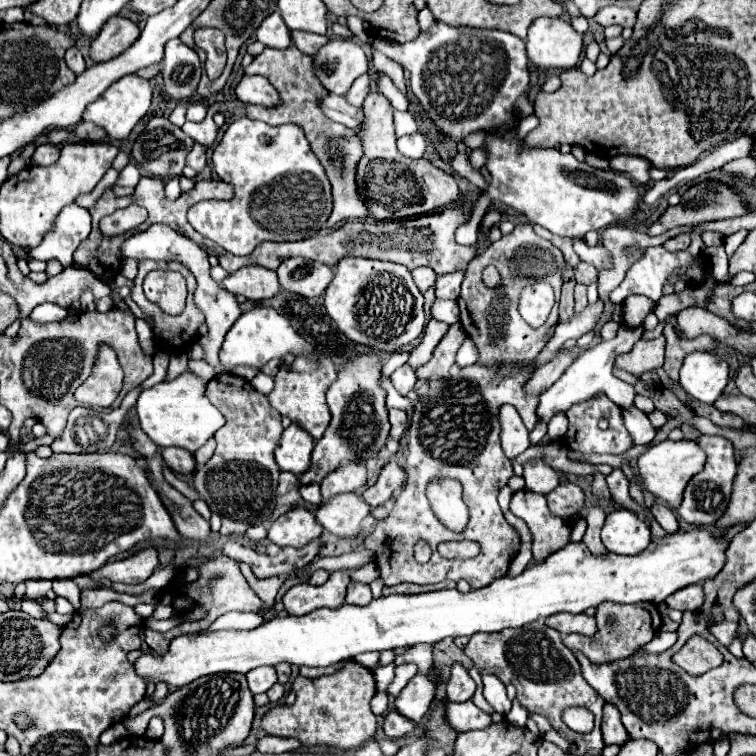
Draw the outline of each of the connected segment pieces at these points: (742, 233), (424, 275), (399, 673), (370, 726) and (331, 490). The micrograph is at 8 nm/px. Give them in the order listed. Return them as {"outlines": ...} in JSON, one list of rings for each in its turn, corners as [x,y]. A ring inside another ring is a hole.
{"outlines":[[[[738,230],[738,232],[734,232],[734,234],[730,234],[730,236],[725,237],[724,248],[726,254],[728,254],[728,258],[730,258],[730,256],[736,252],[736,248],[744,242],[746,234],[748,234],[748,230]]],[[[416,268],[416,270],[412,272],[412,276],[414,276],[416,286],[418,286],[422,292],[426,292],[428,288],[434,288],[434,284],[436,284],[436,272],[434,272],[432,268]]],[[[402,664],[402,666],[398,666],[398,668],[396,668],[394,682],[392,682],[390,688],[388,688],[388,694],[390,694],[392,698],[396,698],[396,696],[400,694],[400,690],[410,682],[410,678],[412,678],[416,672],[418,672],[416,664]]],[[[356,660],[344,662],[334,674],[318,678],[296,676],[292,692],[296,694],[294,706],[268,710],[262,716],[262,728],[268,734],[298,738],[302,746],[334,746],[340,750],[356,750],[374,738],[376,716],[370,710],[370,700],[376,694],[376,680],[372,670]]],[[[344,464],[336,472],[322,480],[322,498],[328,502],[332,496],[356,492],[366,486],[366,466],[364,464]]]]}

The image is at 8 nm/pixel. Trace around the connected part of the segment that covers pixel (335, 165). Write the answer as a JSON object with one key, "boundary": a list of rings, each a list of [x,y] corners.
{"boundary":[[[288,46],[284,50],[264,48],[264,52],[260,56],[256,56],[250,66],[244,68],[244,74],[260,74],[260,76],[268,78],[270,84],[280,94],[280,104],[276,104],[272,108],[248,106],[246,108],[248,118],[268,122],[270,126],[288,124],[288,122],[300,126],[310,142],[312,152],[322,162],[326,174],[328,174],[328,180],[332,184],[332,196],[334,196],[334,208],[328,218],[328,226],[336,226],[338,222],[344,222],[348,218],[366,218],[368,210],[364,208],[364,202],[360,200],[360,196],[356,196],[356,182],[354,182],[356,180],[354,178],[356,160],[360,160],[360,156],[362,156],[360,142],[352,136],[352,130],[348,130],[346,126],[342,126],[334,120],[328,120],[320,112],[320,108],[316,108],[316,96],[320,96],[320,92],[326,92],[326,90],[322,88],[322,84],[318,84],[314,72],[312,72],[312,58],[302,54],[296,46]]]}

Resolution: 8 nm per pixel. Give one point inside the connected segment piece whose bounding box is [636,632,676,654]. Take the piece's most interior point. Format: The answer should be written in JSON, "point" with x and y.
{"point":[663,641]}

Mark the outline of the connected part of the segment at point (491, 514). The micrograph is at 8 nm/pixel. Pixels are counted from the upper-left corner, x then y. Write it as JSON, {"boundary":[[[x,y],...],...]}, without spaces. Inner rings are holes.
{"boundary":[[[466,366],[462,370],[458,370],[456,374],[452,374],[448,380],[434,380],[430,382],[430,392],[426,396],[422,396],[418,400],[418,404],[414,406],[414,414],[410,418],[410,428],[408,428],[408,456],[406,456],[406,470],[408,470],[408,480],[404,490],[400,492],[400,496],[396,498],[394,510],[390,512],[388,518],[380,520],[376,530],[366,536],[364,546],[376,550],[376,562],[380,568],[380,576],[382,580],[392,586],[392,584],[400,584],[400,582],[414,582],[414,584],[436,584],[442,582],[446,578],[458,582],[458,580],[466,580],[472,588],[484,588],[488,586],[488,582],[502,578],[508,572],[508,564],[510,564],[510,554],[518,548],[520,544],[520,536],[518,532],[506,522],[500,506],[498,506],[498,492],[502,486],[506,486],[508,478],[512,476],[512,462],[506,458],[502,446],[500,446],[500,422],[498,422],[498,410],[502,404],[512,404],[528,430],[534,428],[536,424],[536,404],[538,398],[536,396],[528,396],[524,394],[524,390],[520,388],[520,384],[524,384],[524,380],[528,380],[530,372],[520,374],[520,376],[512,376],[512,378],[494,378],[494,370],[492,368],[480,368],[480,366]],[[440,478],[454,478],[462,484],[464,490],[464,502],[470,510],[470,522],[462,532],[454,532],[450,528],[446,528],[440,520],[436,520],[436,514],[426,498],[426,488],[430,484],[430,480],[440,480]],[[418,540],[426,540],[432,548],[432,558],[426,564],[416,562],[414,558],[414,546],[418,544]],[[446,540],[476,540],[480,542],[482,550],[476,558],[470,560],[446,560],[436,552],[436,546],[440,542]]]}

